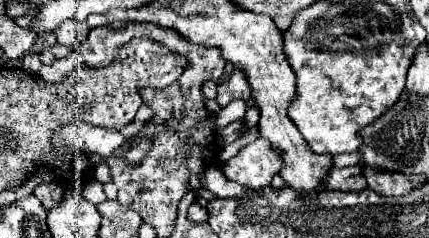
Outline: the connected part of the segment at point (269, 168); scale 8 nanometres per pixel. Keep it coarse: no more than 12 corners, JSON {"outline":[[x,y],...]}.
{"outline":[[263,137],[223,165],[223,175],[261,189],[283,161]]}

